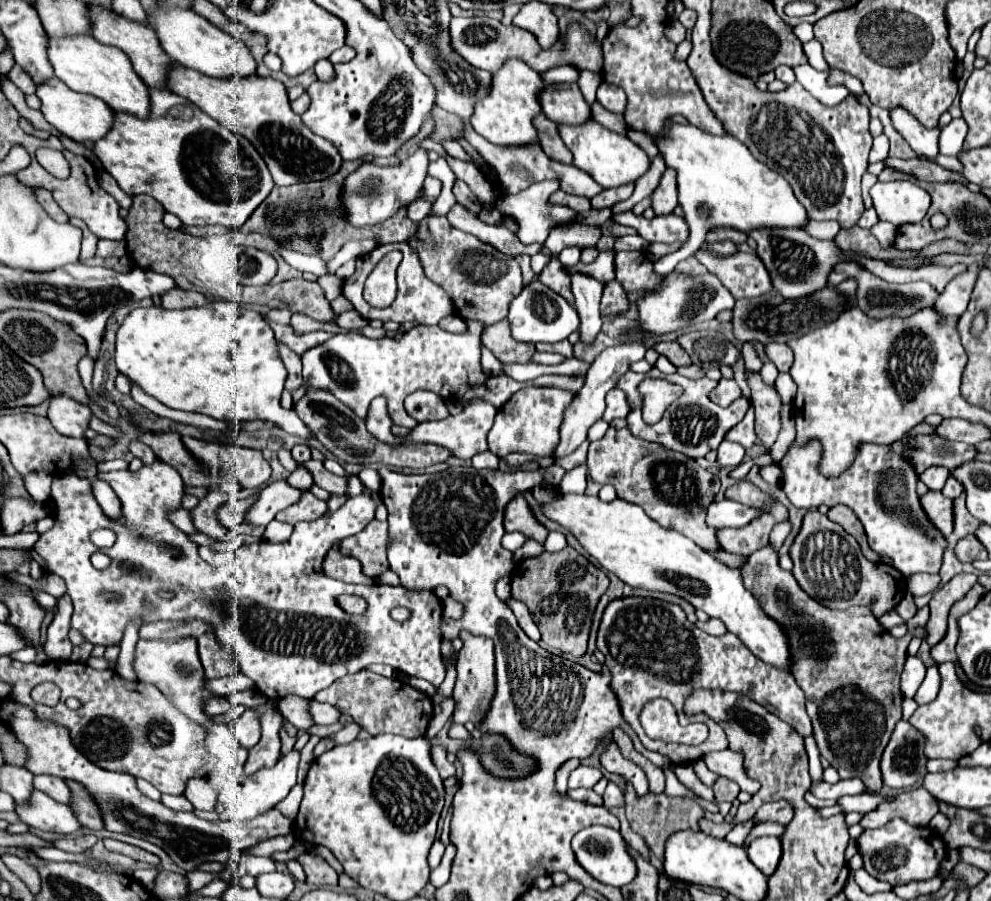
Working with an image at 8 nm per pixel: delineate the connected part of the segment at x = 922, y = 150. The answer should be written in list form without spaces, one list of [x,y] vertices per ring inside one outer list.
[[[904,107],[890,109],[890,119],[892,119],[892,127],[908,141],[908,145],[916,153],[926,155],[926,157],[936,157],[938,155],[938,135],[940,135],[942,127],[926,129]]]

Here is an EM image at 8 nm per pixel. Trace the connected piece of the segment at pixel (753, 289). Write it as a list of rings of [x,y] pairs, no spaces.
[[[696,251],[694,257],[708,267],[734,299],[760,297],[772,291],[772,279],[756,253],[736,253],[730,257],[708,255],[708,251]]]

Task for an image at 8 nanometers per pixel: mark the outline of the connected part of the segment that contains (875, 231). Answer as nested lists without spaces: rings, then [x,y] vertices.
[[[876,223],[870,231],[880,241],[882,247],[890,247],[894,243],[894,225],[892,223]]]

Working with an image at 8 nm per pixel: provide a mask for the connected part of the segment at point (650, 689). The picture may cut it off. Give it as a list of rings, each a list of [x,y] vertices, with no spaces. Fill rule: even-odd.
[[[620,597],[606,605],[598,639],[598,649],[606,655],[606,667],[612,671],[612,689],[616,691],[624,719],[634,727],[640,741],[646,749],[668,755],[672,763],[684,763],[704,757],[712,751],[722,751],[728,747],[728,739],[720,725],[708,721],[706,715],[698,713],[686,717],[682,713],[682,703],[686,695],[694,689],[732,689],[736,693],[744,693],[752,697],[756,703],[768,707],[782,721],[790,723],[802,737],[812,735],[810,717],[804,705],[804,693],[798,687],[796,679],[788,671],[780,671],[770,663],[758,659],[736,635],[726,633],[724,637],[712,637],[700,631],[694,623],[686,619],[686,613],[680,605],[652,599],[652,597]],[[652,699],[668,699],[682,721],[700,721],[710,729],[710,737],[698,745],[674,745],[664,741],[650,739],[638,717],[644,703]]]

